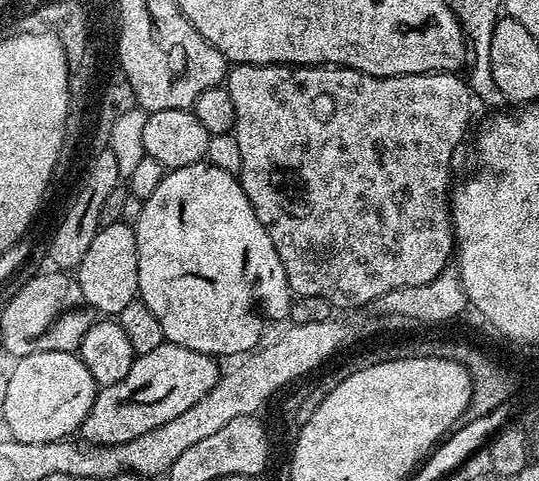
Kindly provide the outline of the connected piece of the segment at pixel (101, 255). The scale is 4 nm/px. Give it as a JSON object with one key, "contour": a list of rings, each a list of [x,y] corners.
{"contour":[[[124,223],[103,224],[98,229],[92,246],[76,269],[76,279],[82,299],[98,314],[117,314],[138,296],[138,247],[133,227]]]}

